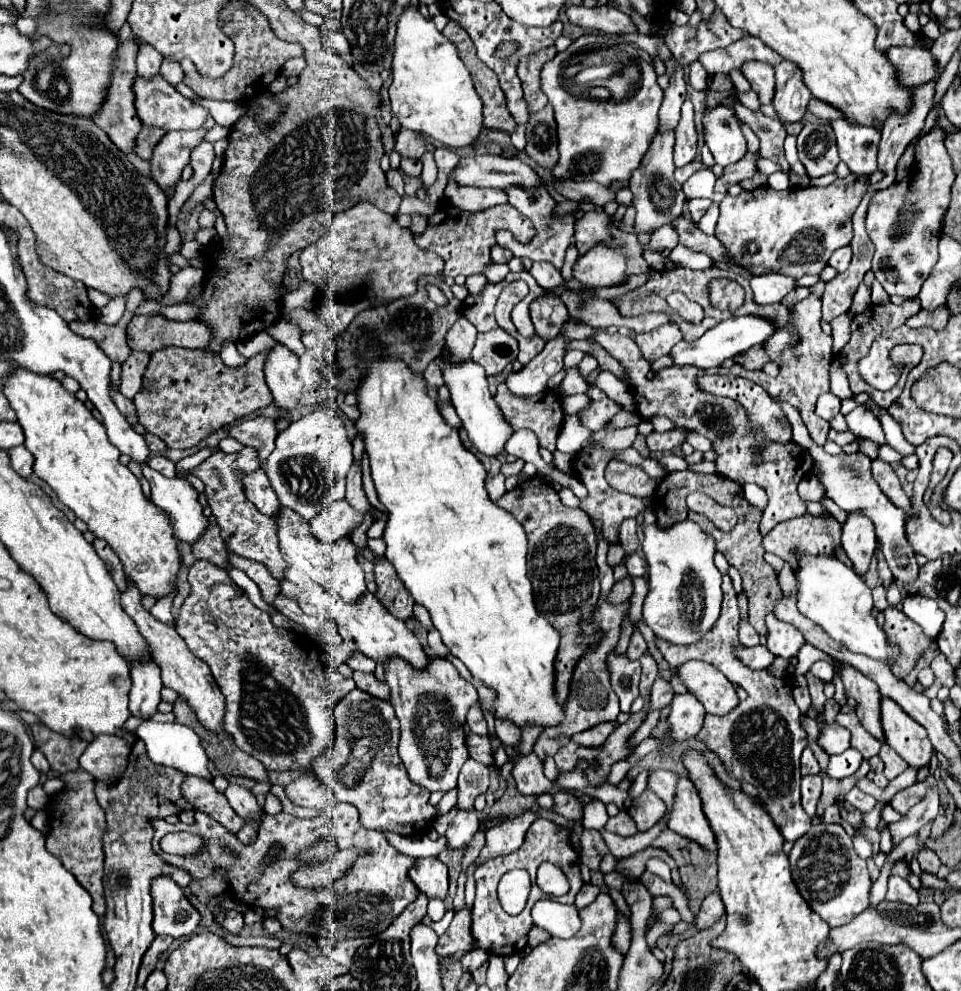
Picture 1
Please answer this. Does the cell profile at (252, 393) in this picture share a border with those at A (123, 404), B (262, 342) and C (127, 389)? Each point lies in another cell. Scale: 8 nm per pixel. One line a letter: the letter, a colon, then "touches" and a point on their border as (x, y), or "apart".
A: touches (134, 410)
B: touches (259, 352)
C: touches (142, 378)

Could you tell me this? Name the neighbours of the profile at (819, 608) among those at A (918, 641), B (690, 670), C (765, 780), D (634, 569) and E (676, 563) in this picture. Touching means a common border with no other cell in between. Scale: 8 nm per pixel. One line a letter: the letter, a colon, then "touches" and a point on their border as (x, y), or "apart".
A: touches (891, 644)
B: apart
C: apart
D: apart
E: apart

